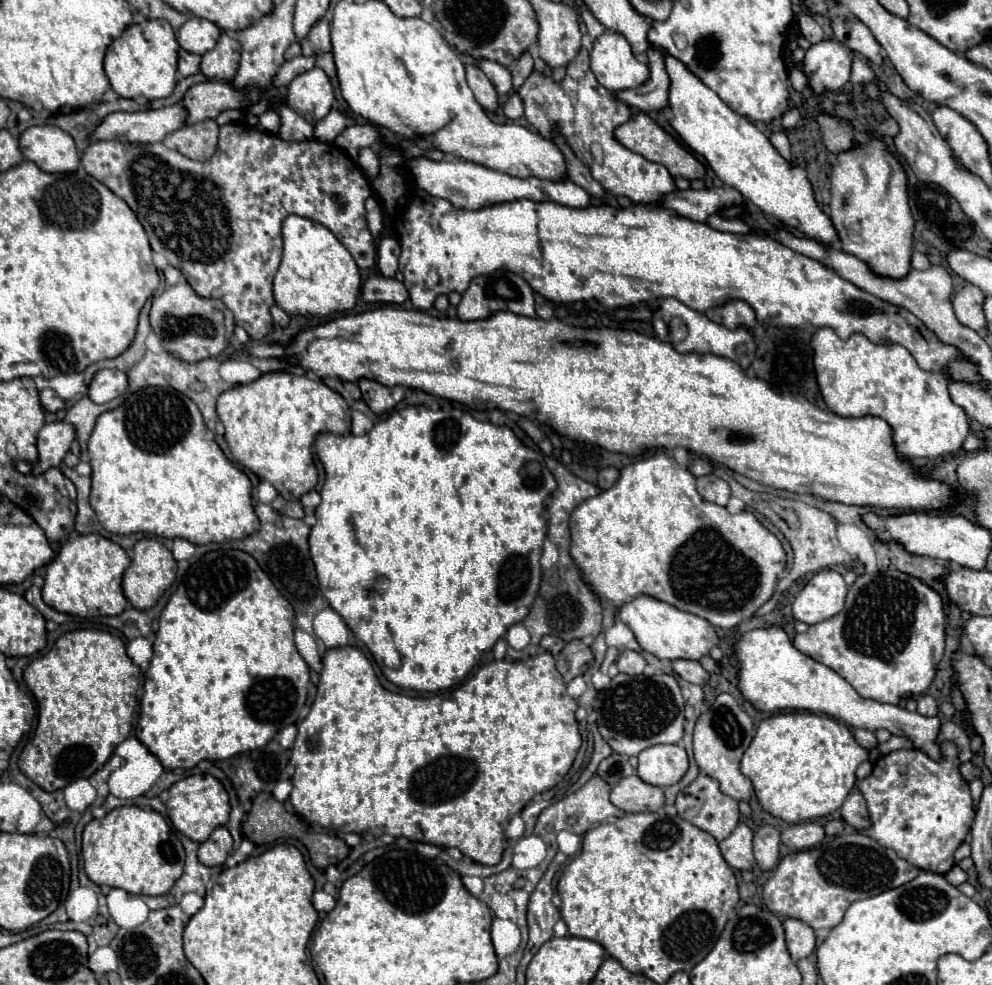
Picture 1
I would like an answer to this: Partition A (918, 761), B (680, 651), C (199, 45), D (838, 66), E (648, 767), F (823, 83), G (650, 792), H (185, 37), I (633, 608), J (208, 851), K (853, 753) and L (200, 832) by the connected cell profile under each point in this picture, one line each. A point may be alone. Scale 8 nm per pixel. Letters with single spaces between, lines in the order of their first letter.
A
B I
C H
D F
E
G
J
K
L

